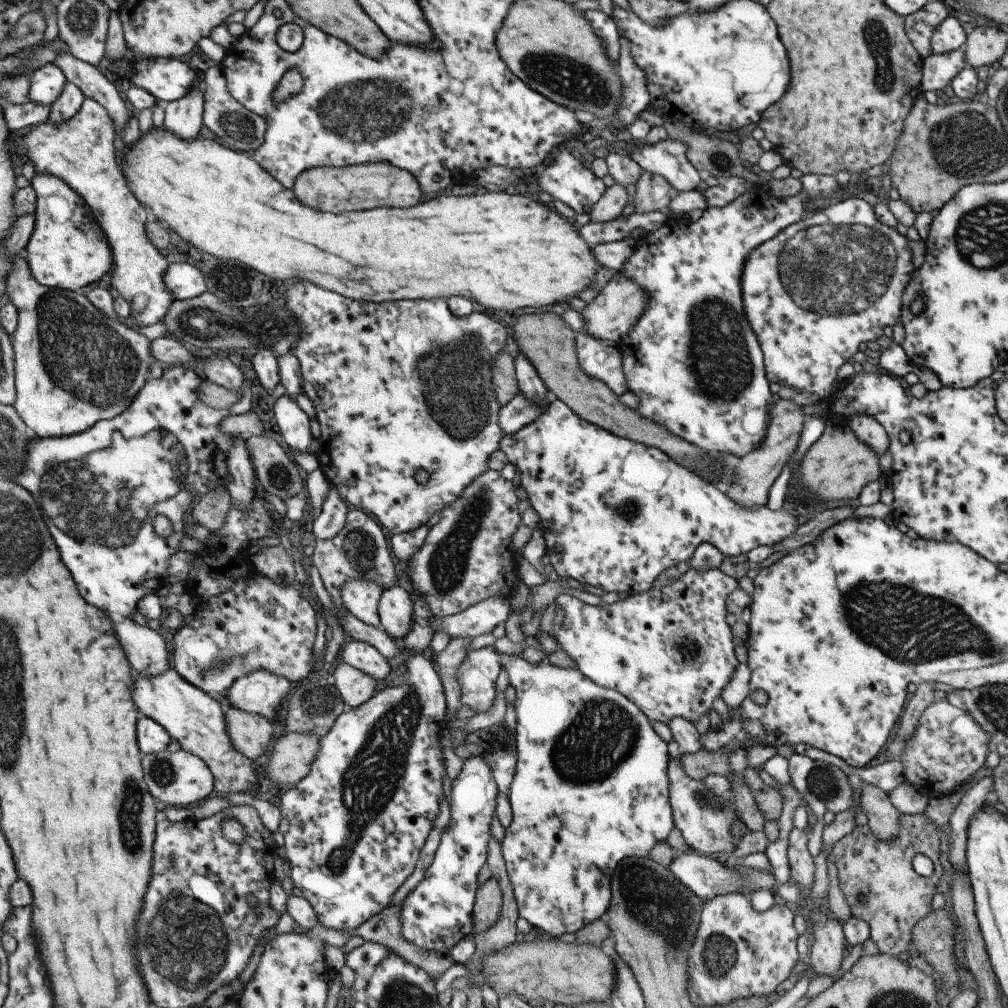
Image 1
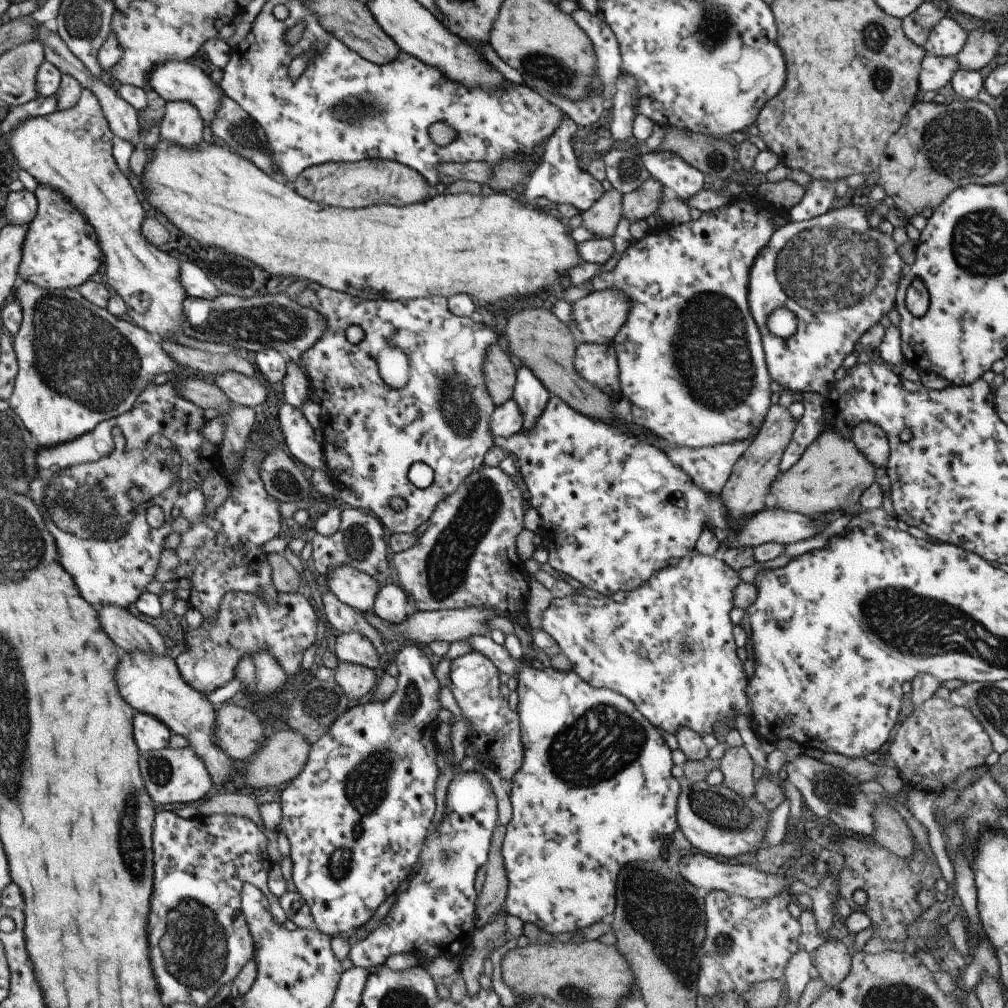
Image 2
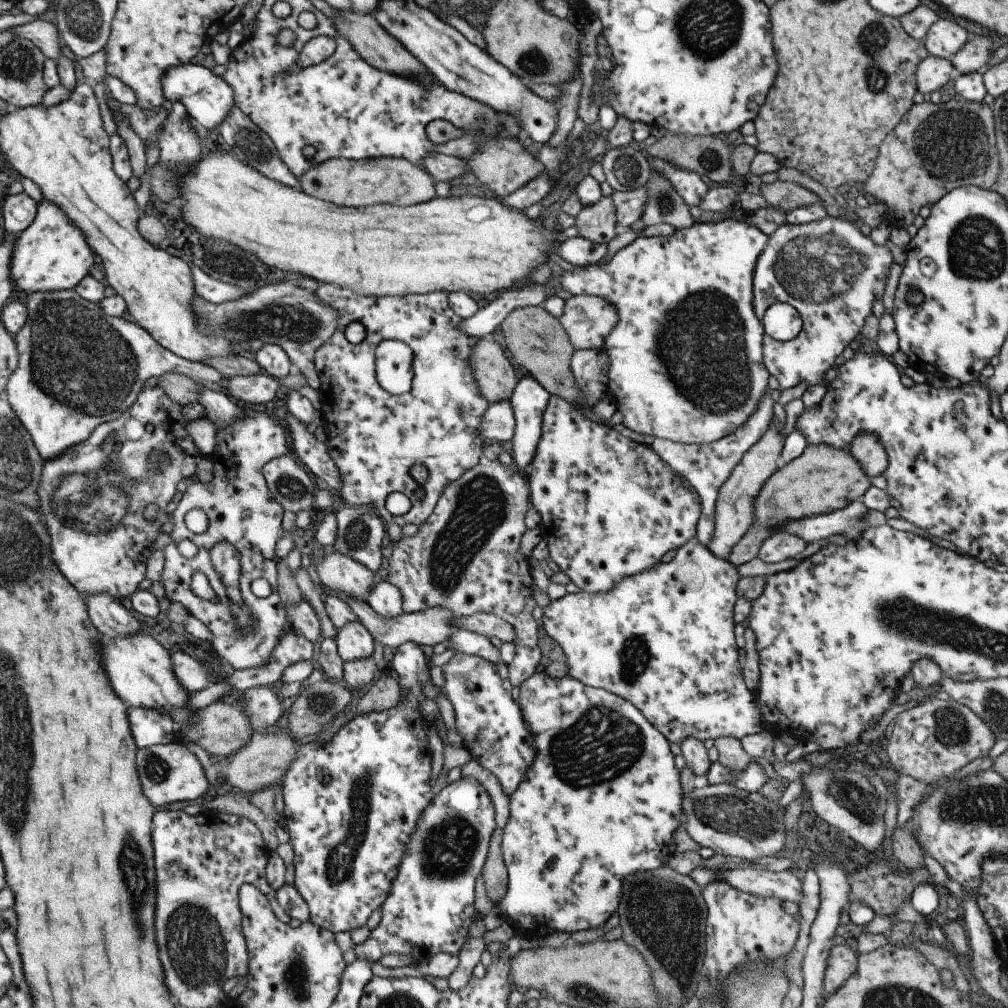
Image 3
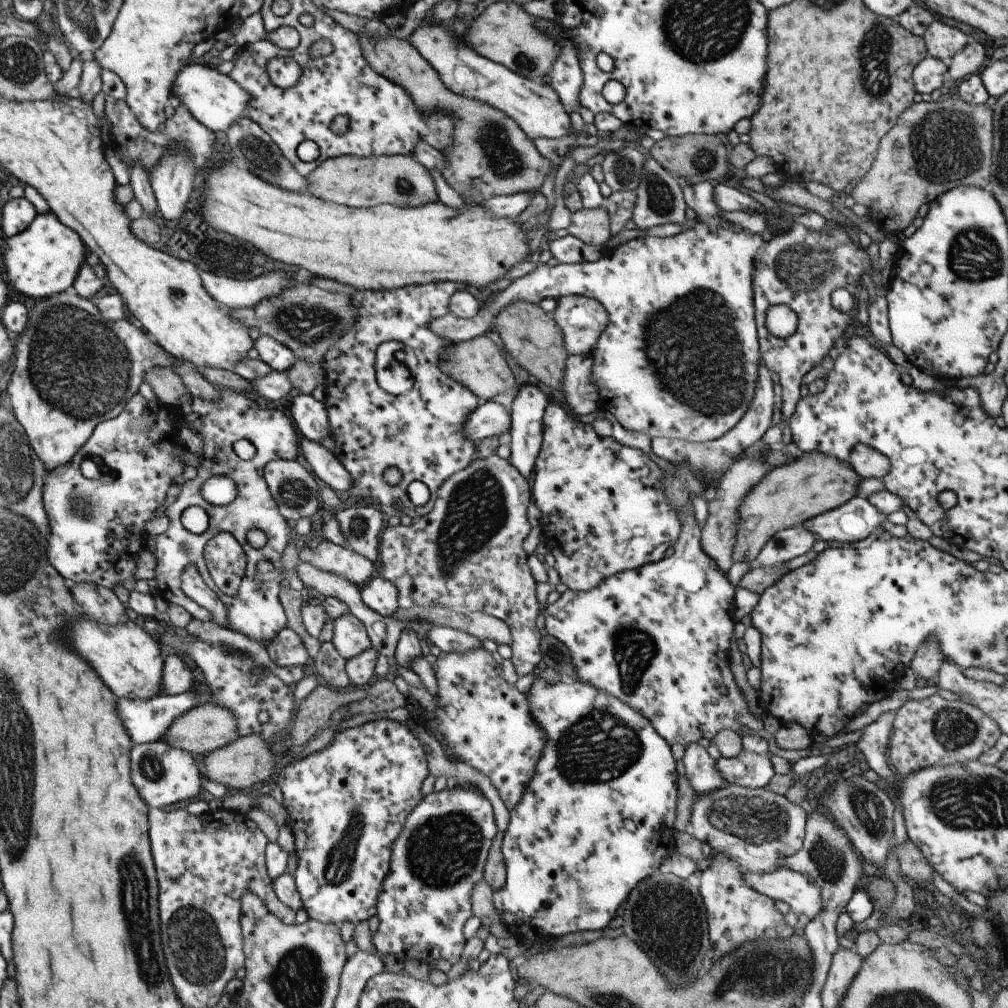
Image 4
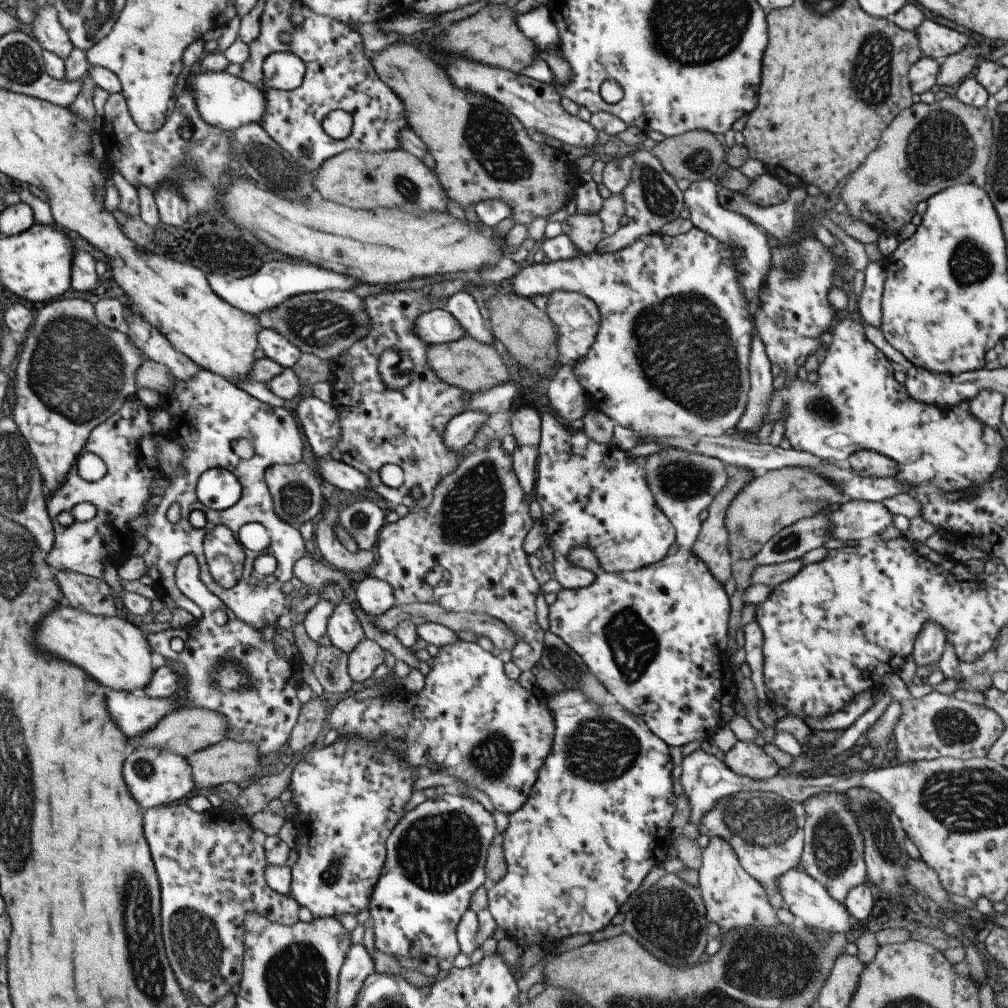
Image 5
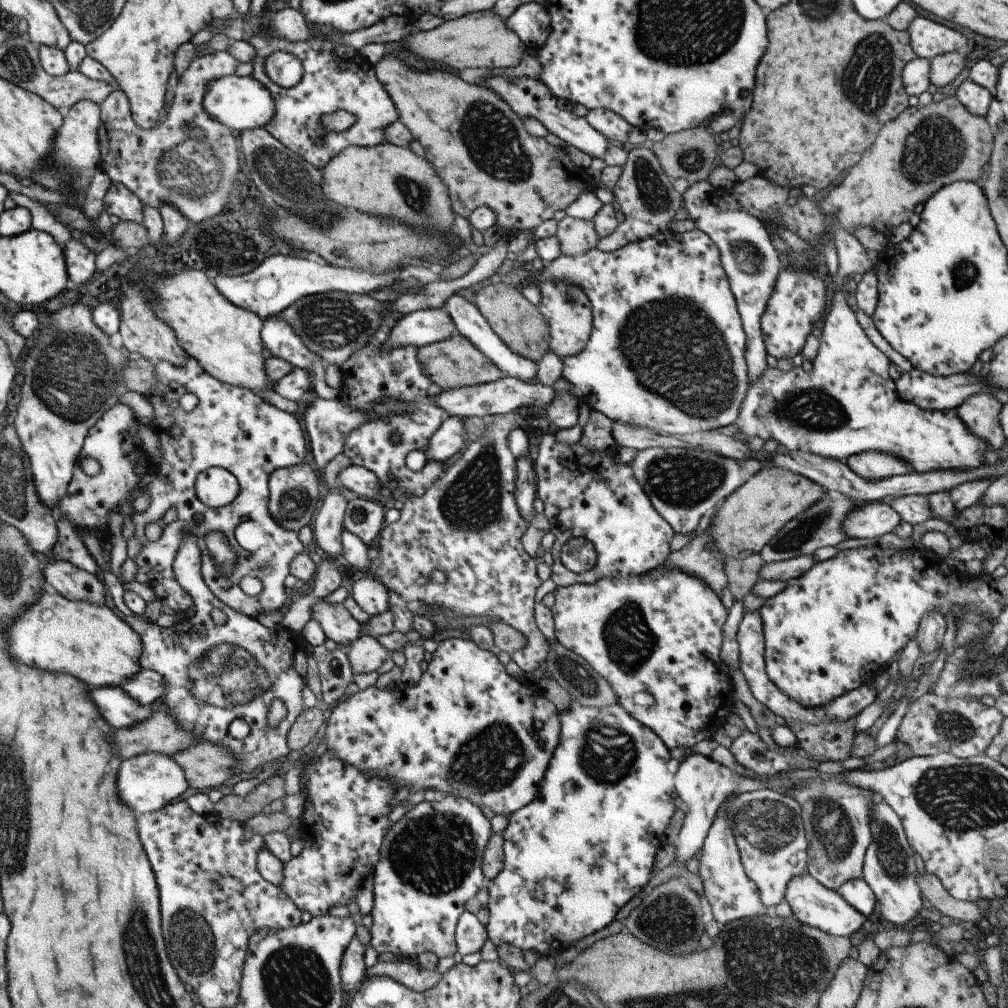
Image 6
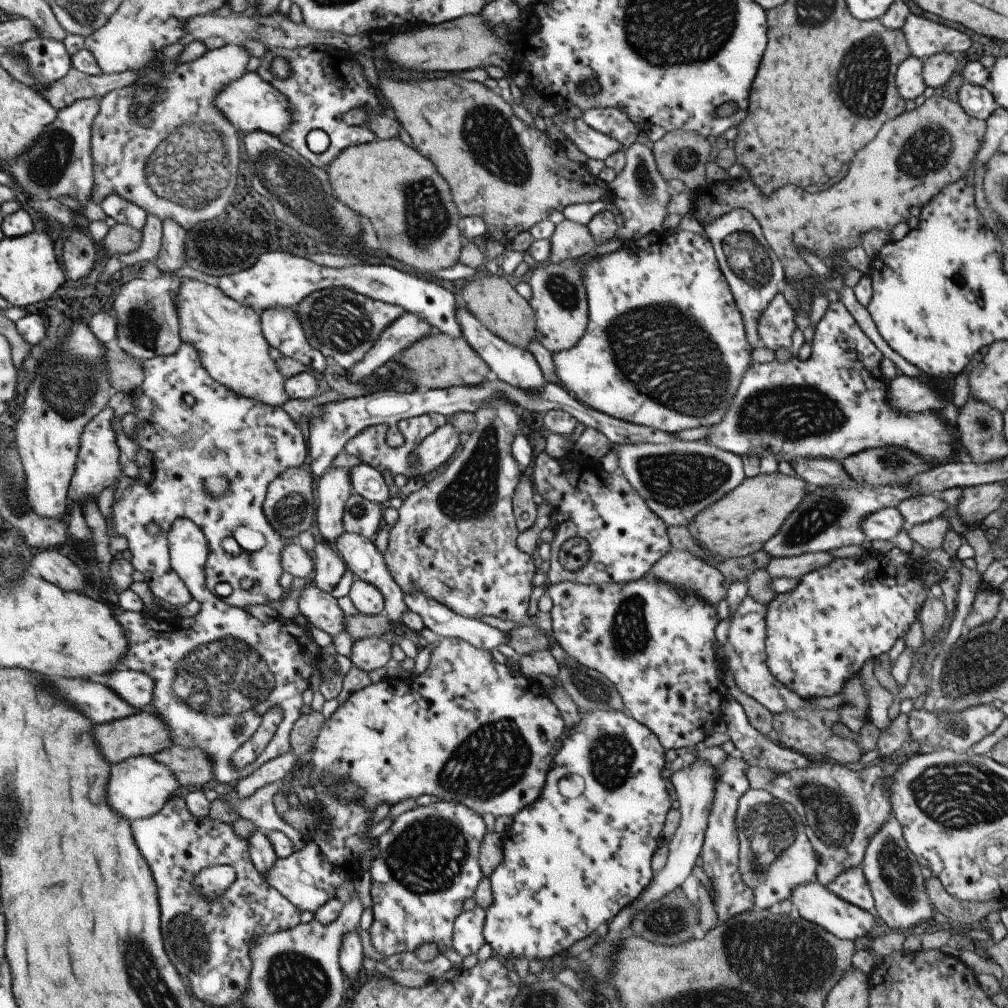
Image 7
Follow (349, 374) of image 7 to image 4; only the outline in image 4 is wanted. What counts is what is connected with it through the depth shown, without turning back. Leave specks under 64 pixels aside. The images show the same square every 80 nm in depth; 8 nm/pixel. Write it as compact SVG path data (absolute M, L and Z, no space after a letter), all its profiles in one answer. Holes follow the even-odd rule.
M695 223L692 228L687 228L670 237L640 237L621 244L611 250L607 250L603 256L596 261L582 263L558 263L547 266L540 264L525 276L513 279L511 283L502 291L496 294L492 300L485 303L471 318L460 319L450 313L430 322L429 328L443 338L449 339L451 344L480 337L487 332L494 322L499 311L507 305L515 304L517 301L536 304L542 298L558 299L564 292L571 295L579 295L594 298L603 305L608 314L607 326L603 329L597 339L596 346L591 352L592 369L590 381L598 388L597 408L607 410L613 414L619 426L625 430L632 430L643 433L649 439L653 437L665 437L666 439L677 439L688 443L704 443L714 441L730 431L739 419L746 413L754 395L754 388L758 377L758 366L760 365L760 352L758 349L758 336L754 321L754 306L752 305L752 272L754 271L754 260L763 241L761 235L752 234L747 229L742 229L738 225L725 223L718 227L710 227L705 223Z

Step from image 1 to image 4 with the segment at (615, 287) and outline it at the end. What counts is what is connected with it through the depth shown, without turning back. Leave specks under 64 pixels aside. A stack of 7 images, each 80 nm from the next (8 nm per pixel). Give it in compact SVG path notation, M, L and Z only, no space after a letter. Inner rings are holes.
M564 292L550 313L562 332L569 355L591 353L608 323L607 311L594 298Z

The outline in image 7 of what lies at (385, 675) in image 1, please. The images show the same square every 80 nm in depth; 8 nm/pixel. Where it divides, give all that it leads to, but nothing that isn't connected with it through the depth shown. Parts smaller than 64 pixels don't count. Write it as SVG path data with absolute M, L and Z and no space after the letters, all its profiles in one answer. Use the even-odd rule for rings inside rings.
M317 587L304 588L297 600L297 608L307 622L330 637L345 631L343 612L330 593L324 593Z

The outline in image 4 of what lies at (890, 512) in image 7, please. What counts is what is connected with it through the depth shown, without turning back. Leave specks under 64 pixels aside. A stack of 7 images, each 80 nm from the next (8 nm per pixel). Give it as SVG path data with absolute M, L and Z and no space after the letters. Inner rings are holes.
M855 496L837 508L804 520L801 526L816 540L840 545L871 536L884 519L885 515L867 499Z

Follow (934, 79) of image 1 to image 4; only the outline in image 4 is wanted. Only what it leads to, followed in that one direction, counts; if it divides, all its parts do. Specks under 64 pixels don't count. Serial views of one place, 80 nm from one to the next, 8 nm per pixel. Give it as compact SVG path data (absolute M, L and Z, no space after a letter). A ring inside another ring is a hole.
M926 55L911 71L914 89L919 94L930 94L935 88L940 89L946 78L947 62Z

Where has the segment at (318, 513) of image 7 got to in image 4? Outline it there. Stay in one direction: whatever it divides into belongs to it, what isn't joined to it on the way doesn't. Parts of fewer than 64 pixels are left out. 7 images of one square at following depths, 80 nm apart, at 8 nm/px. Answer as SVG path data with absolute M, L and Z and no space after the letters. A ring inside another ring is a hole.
M320 540L313 550L297 551L299 560L309 562L317 570L339 575L352 585L363 585L371 578L371 561L353 552L351 549Z

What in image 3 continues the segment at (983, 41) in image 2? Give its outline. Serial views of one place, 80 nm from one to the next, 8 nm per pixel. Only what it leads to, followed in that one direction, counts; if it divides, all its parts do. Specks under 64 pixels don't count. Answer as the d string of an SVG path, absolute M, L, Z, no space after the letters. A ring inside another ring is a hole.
M968 34L965 44L950 58L956 74L981 70L991 54L991 39L987 35Z

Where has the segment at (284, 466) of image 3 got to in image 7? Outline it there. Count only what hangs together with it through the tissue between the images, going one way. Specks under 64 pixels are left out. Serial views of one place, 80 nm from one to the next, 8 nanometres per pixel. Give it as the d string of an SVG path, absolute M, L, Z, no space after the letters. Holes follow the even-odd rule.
M293 467L285 469L277 475L266 488L266 495L262 504L263 514L268 525L279 534L280 537L296 540L299 533L305 530L313 530L315 502L311 489L312 476L305 468Z

